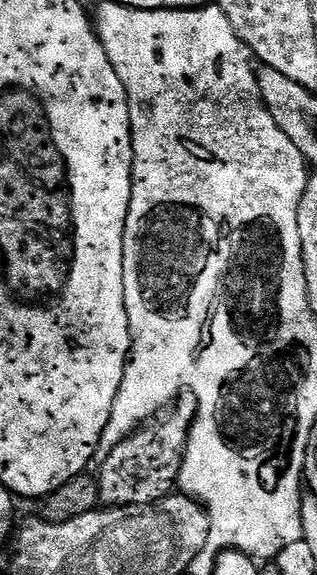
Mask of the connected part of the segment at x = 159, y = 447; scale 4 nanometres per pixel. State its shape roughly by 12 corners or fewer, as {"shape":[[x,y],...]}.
{"shape":[[181,395],[99,466],[100,505],[152,505],[180,480]]}

